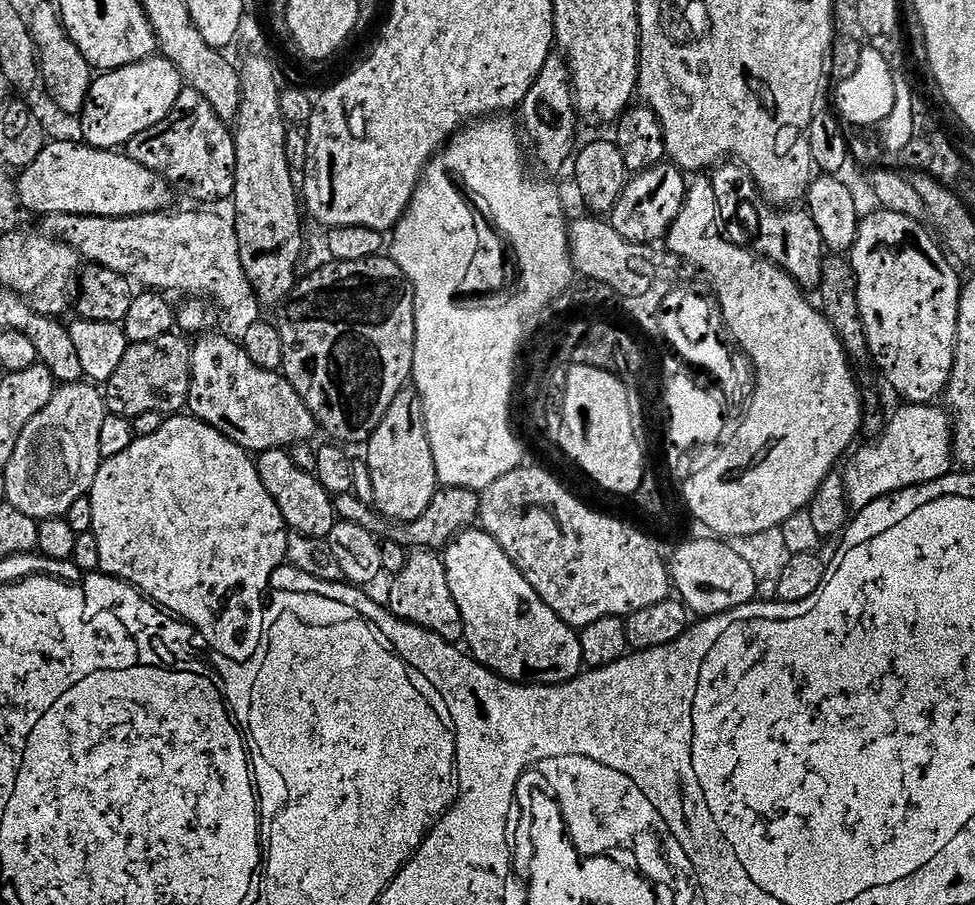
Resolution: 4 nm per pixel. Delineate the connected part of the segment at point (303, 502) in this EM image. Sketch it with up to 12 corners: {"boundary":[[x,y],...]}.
{"boundary":[[283,448],[255,457],[293,533],[333,535],[333,497]]}

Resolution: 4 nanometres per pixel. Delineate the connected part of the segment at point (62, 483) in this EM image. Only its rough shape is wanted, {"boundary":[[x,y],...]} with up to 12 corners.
{"boundary":[[61,383],[2,470],[11,507],[64,518],[102,463],[105,397]]}

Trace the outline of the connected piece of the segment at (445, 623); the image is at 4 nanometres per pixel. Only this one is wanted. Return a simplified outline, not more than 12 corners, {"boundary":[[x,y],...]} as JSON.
{"boundary":[[409,551],[387,603],[450,641],[463,637],[444,561]]}

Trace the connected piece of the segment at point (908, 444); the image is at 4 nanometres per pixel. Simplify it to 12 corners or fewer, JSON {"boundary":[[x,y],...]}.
{"boundary":[[905,403],[853,451],[853,509],[949,475],[949,413]]}

